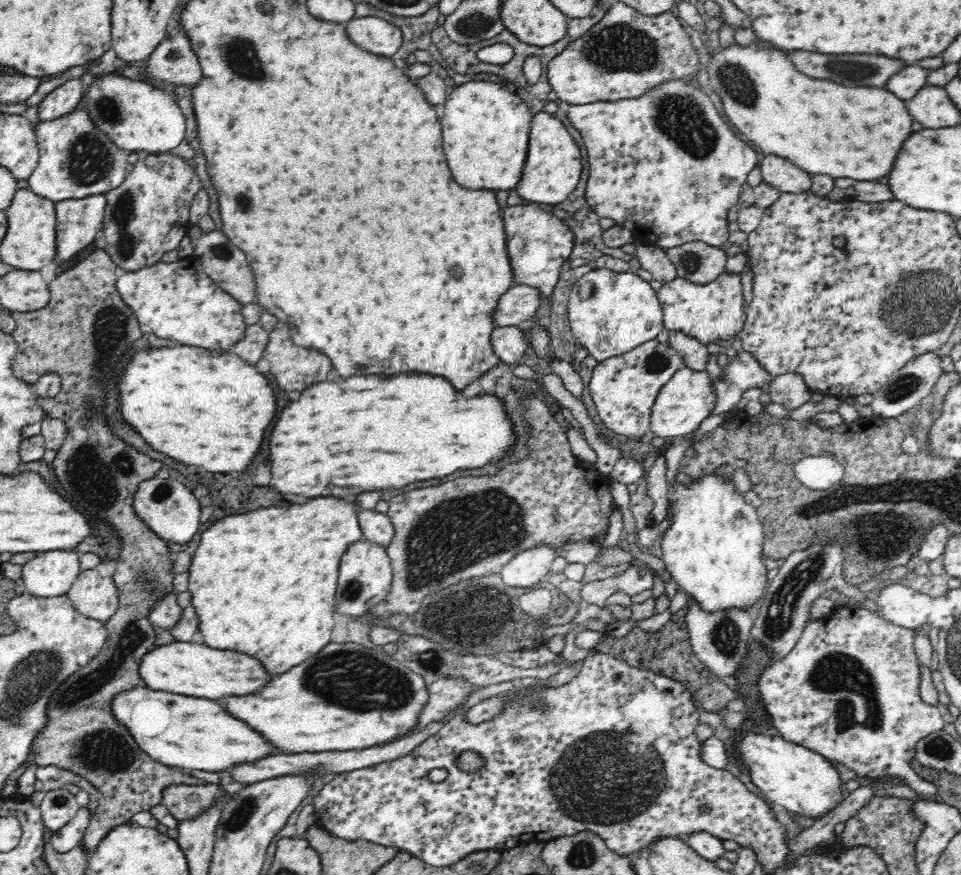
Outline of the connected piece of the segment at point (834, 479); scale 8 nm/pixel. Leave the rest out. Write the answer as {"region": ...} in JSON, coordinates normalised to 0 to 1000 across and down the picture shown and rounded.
{"region":[[[866,521],[837,523],[826,533],[826,538],[844,558],[863,559],[878,546],[878,531]]]}

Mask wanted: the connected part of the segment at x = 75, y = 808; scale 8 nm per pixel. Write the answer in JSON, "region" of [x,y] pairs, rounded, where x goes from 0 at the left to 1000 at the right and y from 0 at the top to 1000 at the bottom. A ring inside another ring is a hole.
{"region":[[[63,899],[50,904],[41,923],[45,941],[55,951],[62,950],[84,926],[79,907]]]}

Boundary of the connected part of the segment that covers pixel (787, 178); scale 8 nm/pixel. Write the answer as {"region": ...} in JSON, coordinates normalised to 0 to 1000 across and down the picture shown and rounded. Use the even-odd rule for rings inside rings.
{"region":[[[797,177],[790,190],[794,208],[813,221],[832,223],[844,219],[845,200],[830,192],[822,183],[813,178]]]}

